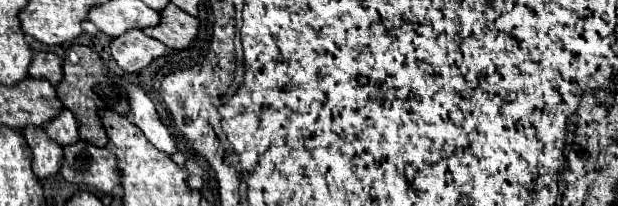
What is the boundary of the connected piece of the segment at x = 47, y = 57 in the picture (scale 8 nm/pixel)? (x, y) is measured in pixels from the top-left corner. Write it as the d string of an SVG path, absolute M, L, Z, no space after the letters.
M41 51L39 55L33 55L29 75L31 77L45 77L53 87L57 87L59 81L63 79L63 61L55 53Z

